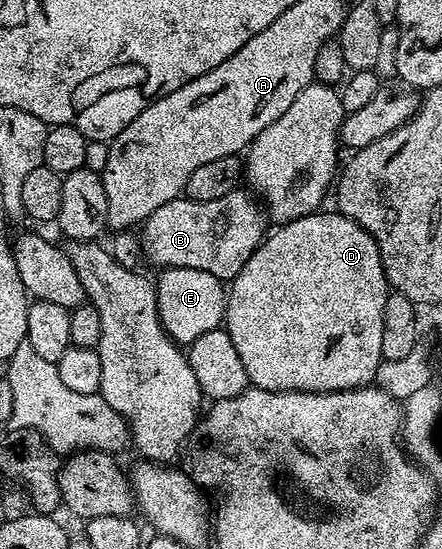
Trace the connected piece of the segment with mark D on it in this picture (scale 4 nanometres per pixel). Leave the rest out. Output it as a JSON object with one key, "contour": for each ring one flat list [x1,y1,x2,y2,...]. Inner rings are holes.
{"contour":[[337,212,322,213,306,214,271,229,229,283,224,329,236,344,251,387,327,394,361,390,375,381,383,361,381,341,388,295,380,248,360,224]]}

